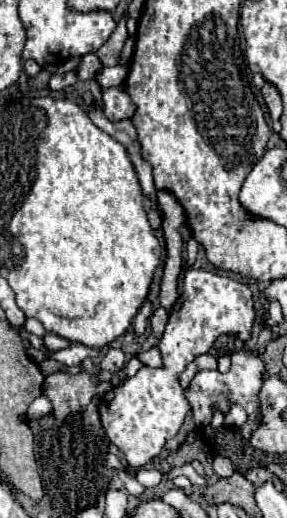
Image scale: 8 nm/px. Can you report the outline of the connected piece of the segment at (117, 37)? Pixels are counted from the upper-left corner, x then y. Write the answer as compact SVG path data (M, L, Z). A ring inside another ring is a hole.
M121 18L121 20L117 22L115 32L113 32L111 38L107 40L107 44L103 44L103 48L99 48L99 50L95 52L97 58L103 62L103 66L115 66L115 64L117 64L119 52L121 52L121 48L123 48L123 44L125 44L127 38L129 38L127 26L125 26L125 20Z

